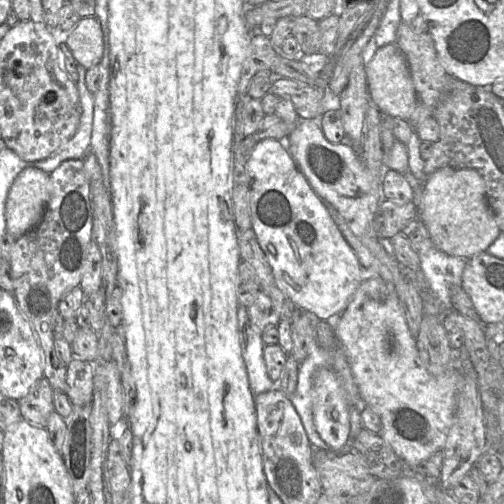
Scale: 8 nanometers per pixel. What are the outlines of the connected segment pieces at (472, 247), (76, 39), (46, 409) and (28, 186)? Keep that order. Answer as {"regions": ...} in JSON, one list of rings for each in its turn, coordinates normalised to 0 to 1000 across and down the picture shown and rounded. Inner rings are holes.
{"regions":[[[[879,331],[845,351],[829,421],[865,492],[893,508],[933,514],[964,500],[996,462],[964,399],[962,361],[942,335]]],[[[187,32],[161,36],[151,52],[129,67],[129,87],[161,131],[177,137],[196,129],[208,99],[208,71],[194,38]]],[[[91,750],[73,756],[60,776],[36,794],[42,825],[58,839],[91,847],[107,812],[107,772]]],[[[63,329],[46,335],[16,381],[10,409],[12,458],[42,468],[71,450],[99,389],[97,345]]]]}

